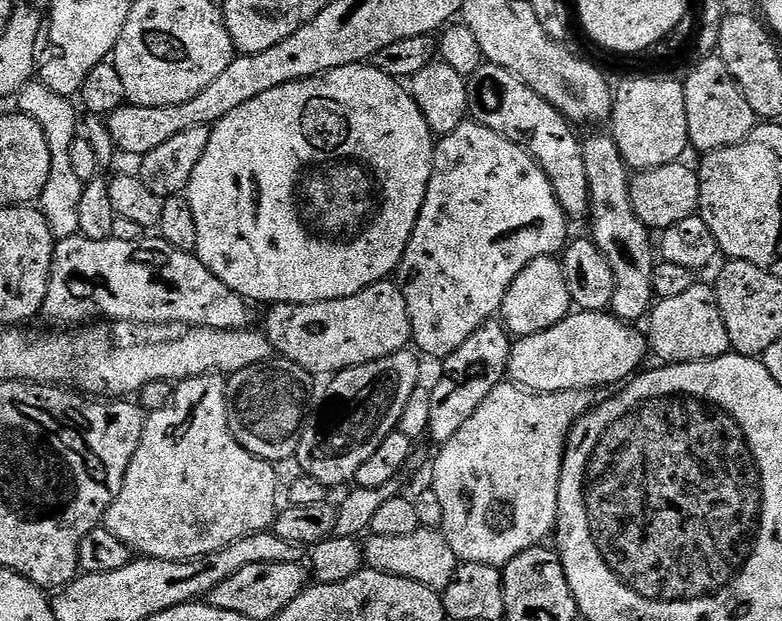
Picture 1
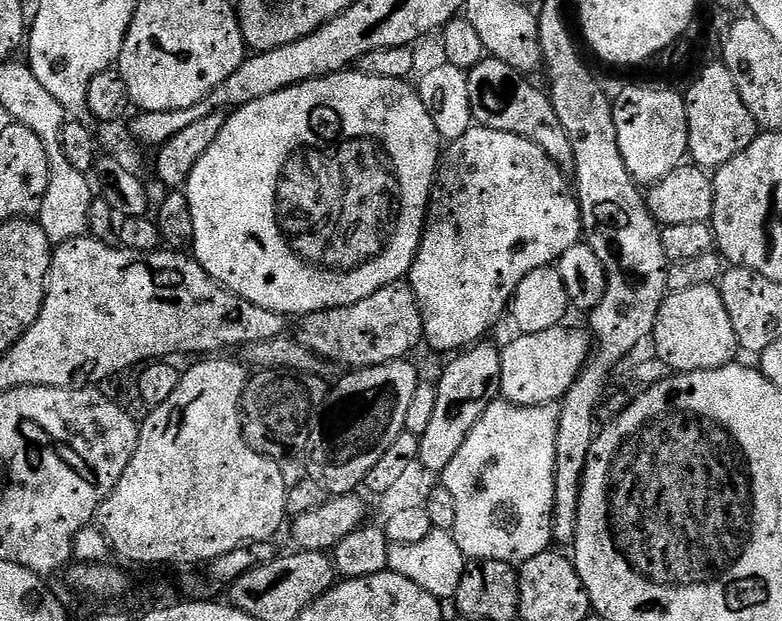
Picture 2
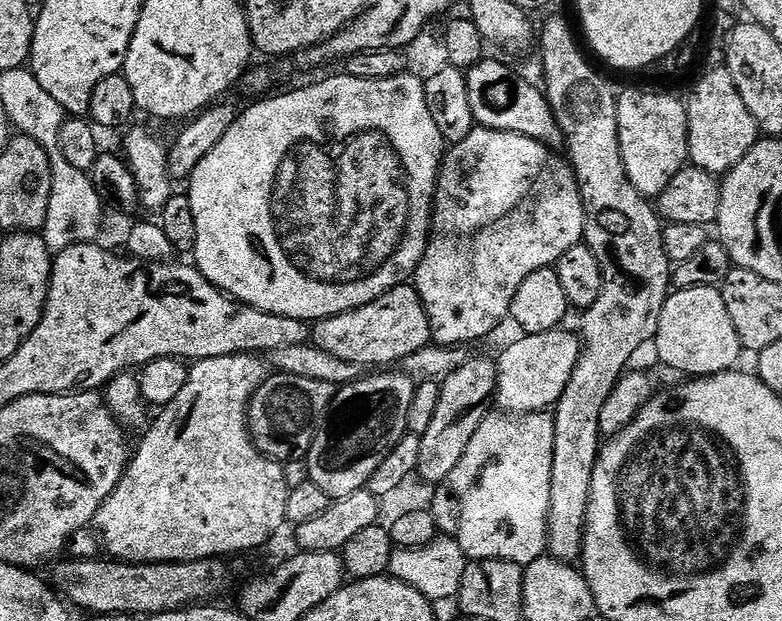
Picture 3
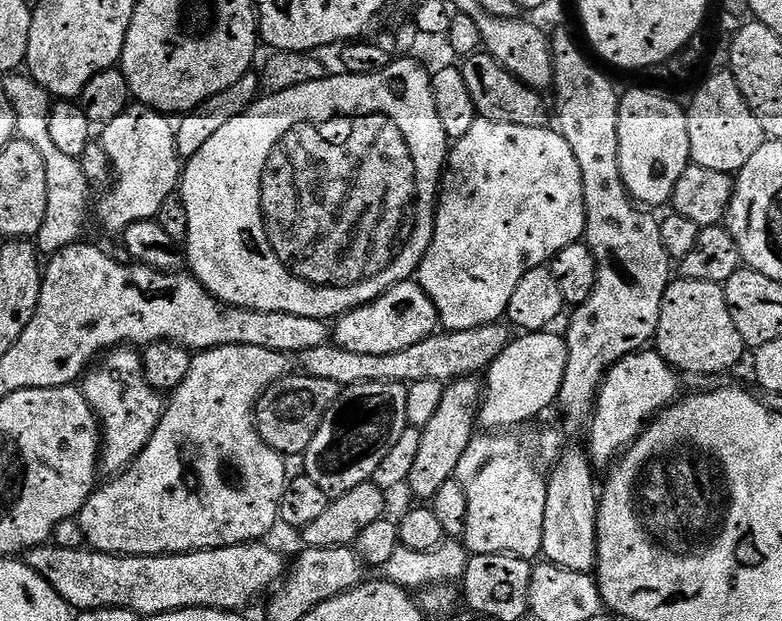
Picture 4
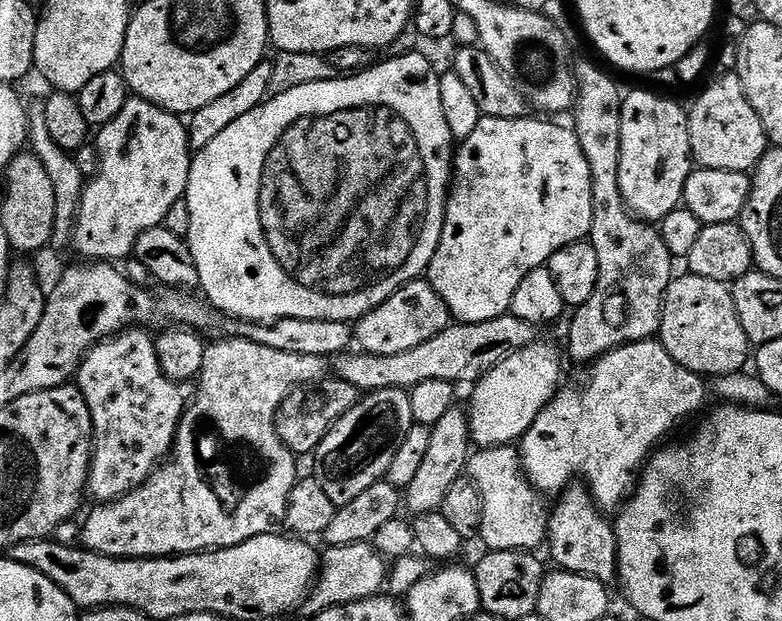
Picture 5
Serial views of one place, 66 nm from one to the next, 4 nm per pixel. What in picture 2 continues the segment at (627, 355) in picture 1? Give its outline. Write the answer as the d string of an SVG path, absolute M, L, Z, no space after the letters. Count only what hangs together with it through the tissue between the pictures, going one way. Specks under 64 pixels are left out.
M568 326L542 330L538 334L517 335L517 340L510 341L506 346L503 345L500 354L500 396L508 403L523 408L563 401L570 386L574 386L574 382L590 359L590 340L587 335L585 336L580 332L571 332Z

